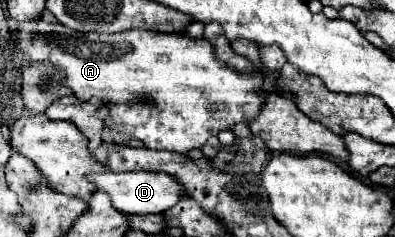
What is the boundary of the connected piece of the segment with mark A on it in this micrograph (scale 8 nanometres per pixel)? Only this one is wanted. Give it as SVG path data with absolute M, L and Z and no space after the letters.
M32 20L32 22L22 22L16 30L16 36L18 36L18 48L22 50L22 56L24 56L24 62L26 64L32 64L32 62L48 62L52 66L56 66L56 70L62 72L62 82L64 86L68 86L76 98L80 100L90 100L92 96L100 98L108 110L110 110L110 116L106 118L106 126L110 126L112 130L120 132L120 134L130 134L132 138L138 138L140 142L146 144L146 148L152 148L152 150L170 150L170 152L180 152L180 154L186 154L194 148L202 148L204 142L210 138L210 136L216 136L220 130L226 130L226 128L232 128L234 124L238 122L244 122L244 118L252 120L264 98L260 98L260 92L264 90L262 88L262 74L258 76L240 76L236 70L232 70L230 66L226 66L224 62L216 60L214 54L212 54L212 46L208 44L208 40L204 38L198 38L198 40L192 40L188 36L182 36L182 34L160 34L160 32L150 32L150 30L126 30L126 32L118 32L118 34L80 34L80 32L74 32L74 30L68 30L66 26L62 24L48 24L48 22L42 22L42 20Z

